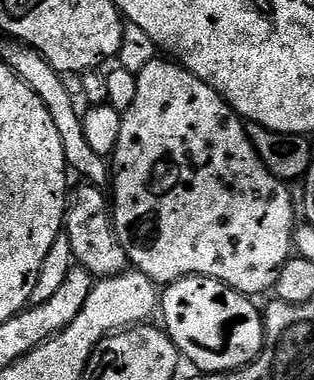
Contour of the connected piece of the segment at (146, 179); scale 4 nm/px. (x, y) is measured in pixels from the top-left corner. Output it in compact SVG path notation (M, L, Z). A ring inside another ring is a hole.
M162 58L151 60L136 75L136 94L127 111L122 113L120 134L115 151L109 160L111 215L115 222L115 233L127 255L127 263L134 271L145 274L156 286L169 285L182 276L208 276L221 281L222 284L228 284L230 288L242 292L248 298L258 297L258 292L270 293L275 287L275 280L283 264L293 252L297 208L296 205L295 208L291 205L291 196L287 193L288 185L277 179L261 162L254 146L251 145L251 138L244 121L227 105L226 100L218 96L208 84L191 75L186 68L170 59L167 60Z

